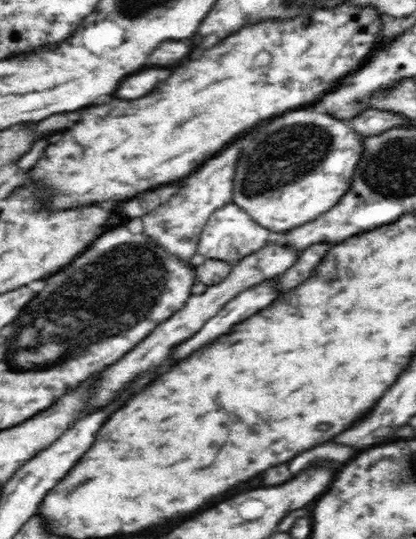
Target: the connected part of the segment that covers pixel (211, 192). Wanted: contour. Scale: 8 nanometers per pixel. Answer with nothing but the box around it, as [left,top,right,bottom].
[141,147,239,263]

